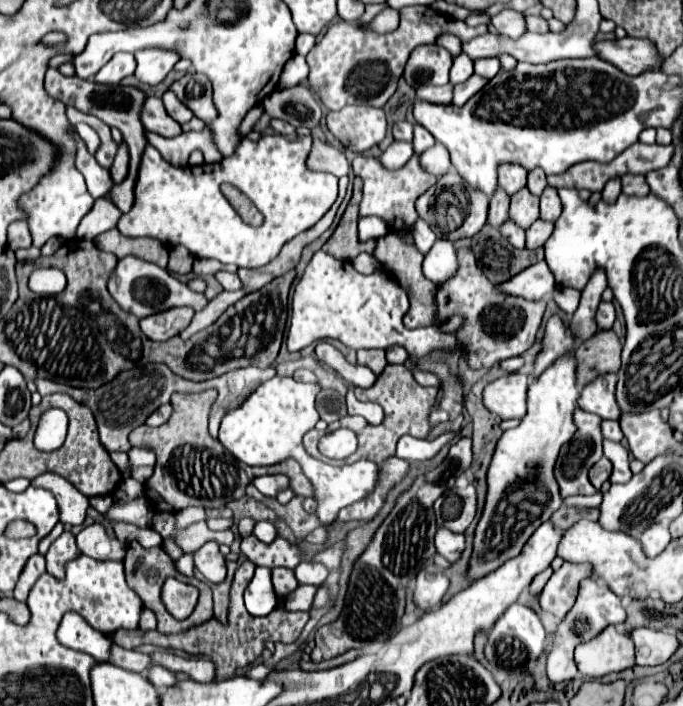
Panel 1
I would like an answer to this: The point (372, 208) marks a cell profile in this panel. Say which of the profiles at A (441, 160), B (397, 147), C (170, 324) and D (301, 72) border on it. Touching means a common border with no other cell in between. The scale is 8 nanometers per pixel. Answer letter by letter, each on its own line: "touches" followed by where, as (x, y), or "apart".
A: touches (426, 170)
B: touches (391, 168)
C: apart
D: apart

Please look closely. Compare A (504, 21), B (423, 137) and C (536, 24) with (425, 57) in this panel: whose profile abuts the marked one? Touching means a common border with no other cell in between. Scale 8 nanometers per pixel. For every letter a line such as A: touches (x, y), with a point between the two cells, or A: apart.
A: apart
B: apart
C: apart

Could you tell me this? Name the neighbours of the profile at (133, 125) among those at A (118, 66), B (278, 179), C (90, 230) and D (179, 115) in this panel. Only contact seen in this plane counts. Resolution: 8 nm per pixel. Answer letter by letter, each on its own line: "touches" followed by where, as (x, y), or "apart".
A: touches (103, 84)
B: touches (135, 180)
C: touches (116, 206)
D: apart

